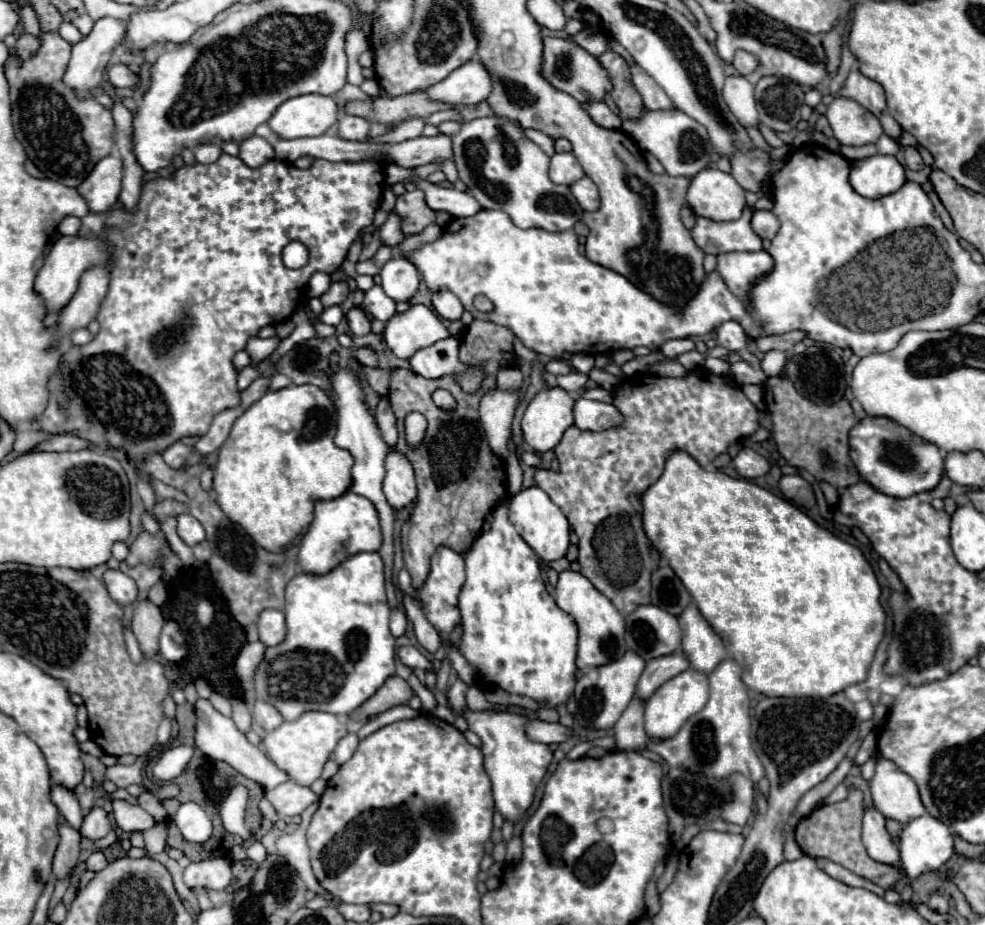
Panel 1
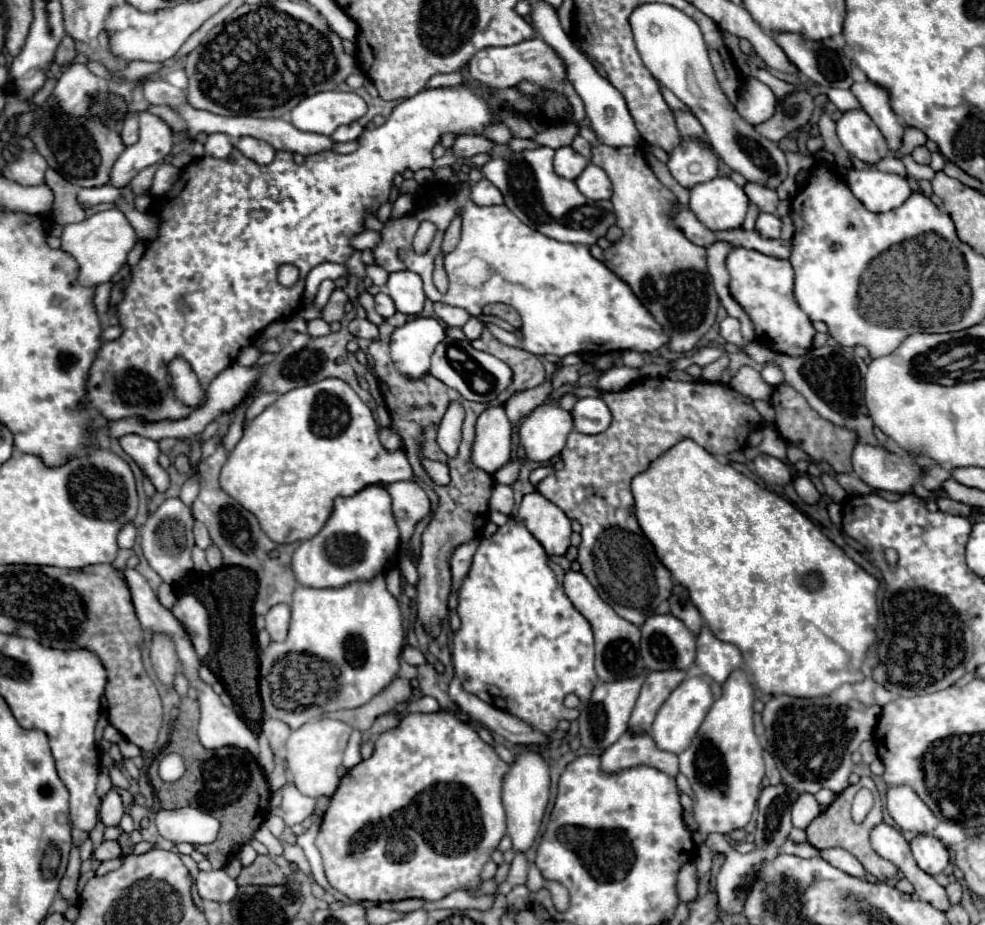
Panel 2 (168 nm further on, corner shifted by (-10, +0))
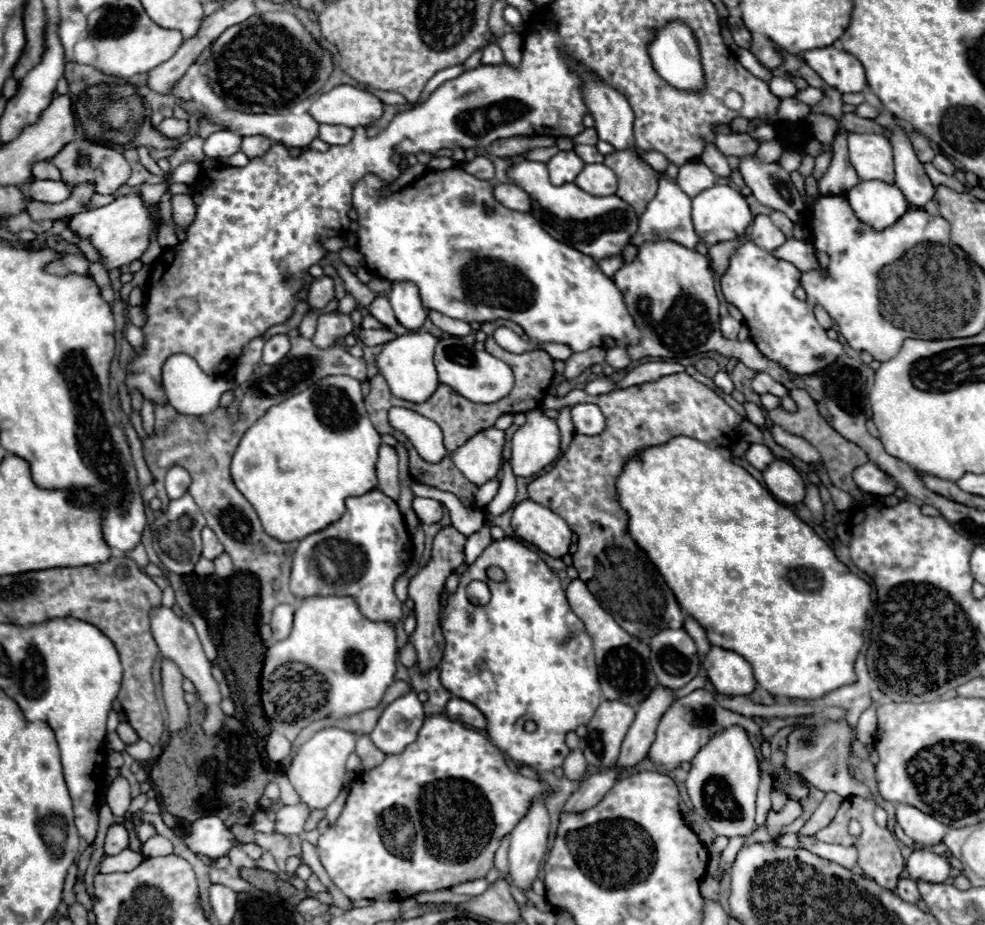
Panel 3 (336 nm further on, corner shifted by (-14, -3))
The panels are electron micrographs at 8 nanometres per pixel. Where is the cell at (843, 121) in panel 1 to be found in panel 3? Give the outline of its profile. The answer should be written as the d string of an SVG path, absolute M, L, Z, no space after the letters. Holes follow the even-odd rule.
M850 133L850 163L860 179L878 179L884 183L894 183L894 163L892 145L886 137L876 133Z

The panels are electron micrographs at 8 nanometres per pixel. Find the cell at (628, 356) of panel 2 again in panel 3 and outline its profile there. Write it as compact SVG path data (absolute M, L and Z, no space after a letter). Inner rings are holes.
M612 347L612 349L608 349L608 353L606 353L606 363L608 363L610 367L614 367L616 371L626 369L626 367L630 365L628 351L626 351L624 347Z

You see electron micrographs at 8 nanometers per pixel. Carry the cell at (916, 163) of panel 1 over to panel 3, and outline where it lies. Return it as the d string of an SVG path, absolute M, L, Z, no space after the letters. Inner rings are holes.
M908 131L906 135L908 135L908 139L910 139L910 143L912 143L918 159L920 159L922 163L928 163L928 161L934 159L936 153L934 153L934 149L930 147L930 141L928 141L922 133L918 133L918 131Z

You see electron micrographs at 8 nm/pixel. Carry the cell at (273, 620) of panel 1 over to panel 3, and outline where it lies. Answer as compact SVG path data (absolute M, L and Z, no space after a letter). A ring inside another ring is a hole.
M278 605L272 611L270 627L272 627L272 637L276 641L288 637L288 633L292 631L292 617L294 617L294 607L292 605Z

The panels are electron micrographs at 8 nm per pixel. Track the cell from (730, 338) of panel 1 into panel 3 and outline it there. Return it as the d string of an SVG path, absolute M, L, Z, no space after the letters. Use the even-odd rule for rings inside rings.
M726 315L726 317L720 317L720 329L726 339L736 339L740 331L740 323L732 315Z

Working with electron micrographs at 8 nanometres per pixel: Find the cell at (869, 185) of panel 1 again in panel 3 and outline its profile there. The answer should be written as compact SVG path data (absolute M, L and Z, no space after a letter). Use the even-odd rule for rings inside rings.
M860 181L846 193L846 199L854 215L874 231L884 231L908 211L900 189L884 181Z

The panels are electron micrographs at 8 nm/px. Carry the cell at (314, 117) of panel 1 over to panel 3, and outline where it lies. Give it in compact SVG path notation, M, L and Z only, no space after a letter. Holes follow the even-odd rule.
M338 85L330 89L330 93L322 93L308 109L308 113L318 123L330 123L330 125L346 125L346 127L368 127L374 121L378 121L384 113L384 103L368 89L356 87L356 85Z

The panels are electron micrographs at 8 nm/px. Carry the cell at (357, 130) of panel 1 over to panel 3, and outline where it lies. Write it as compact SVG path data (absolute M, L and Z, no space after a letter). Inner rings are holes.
M320 125L318 137L328 145L346 145L352 139L352 129L344 125Z

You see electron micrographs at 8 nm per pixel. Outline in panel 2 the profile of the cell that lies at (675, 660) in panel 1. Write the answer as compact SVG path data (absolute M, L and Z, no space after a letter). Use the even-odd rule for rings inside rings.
M660 670L648 672L644 686L640 690L638 702L630 716L630 730L632 732L648 732L658 708L668 698L668 694L686 678L684 670Z

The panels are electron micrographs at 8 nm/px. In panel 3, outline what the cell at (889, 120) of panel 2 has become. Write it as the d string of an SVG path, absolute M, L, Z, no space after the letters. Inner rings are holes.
M892 129L894 147L894 167L896 167L896 187L902 191L906 201L914 207L924 207L936 193L930 183L924 165L918 161L904 129Z

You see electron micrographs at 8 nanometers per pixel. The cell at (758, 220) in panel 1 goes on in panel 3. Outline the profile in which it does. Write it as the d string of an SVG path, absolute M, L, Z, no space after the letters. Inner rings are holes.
M756 215L752 223L752 233L748 231L748 239L766 251L776 251L786 241L784 233L776 229L776 225L772 225L768 215Z

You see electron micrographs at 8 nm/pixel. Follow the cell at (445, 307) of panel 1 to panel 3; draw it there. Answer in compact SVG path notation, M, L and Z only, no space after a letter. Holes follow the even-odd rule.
M430 311L428 313L430 321L444 333L448 335L454 335L454 337L466 337L472 333L472 327L466 323L466 321L458 321L458 319L452 319L452 317L446 317L438 311Z

